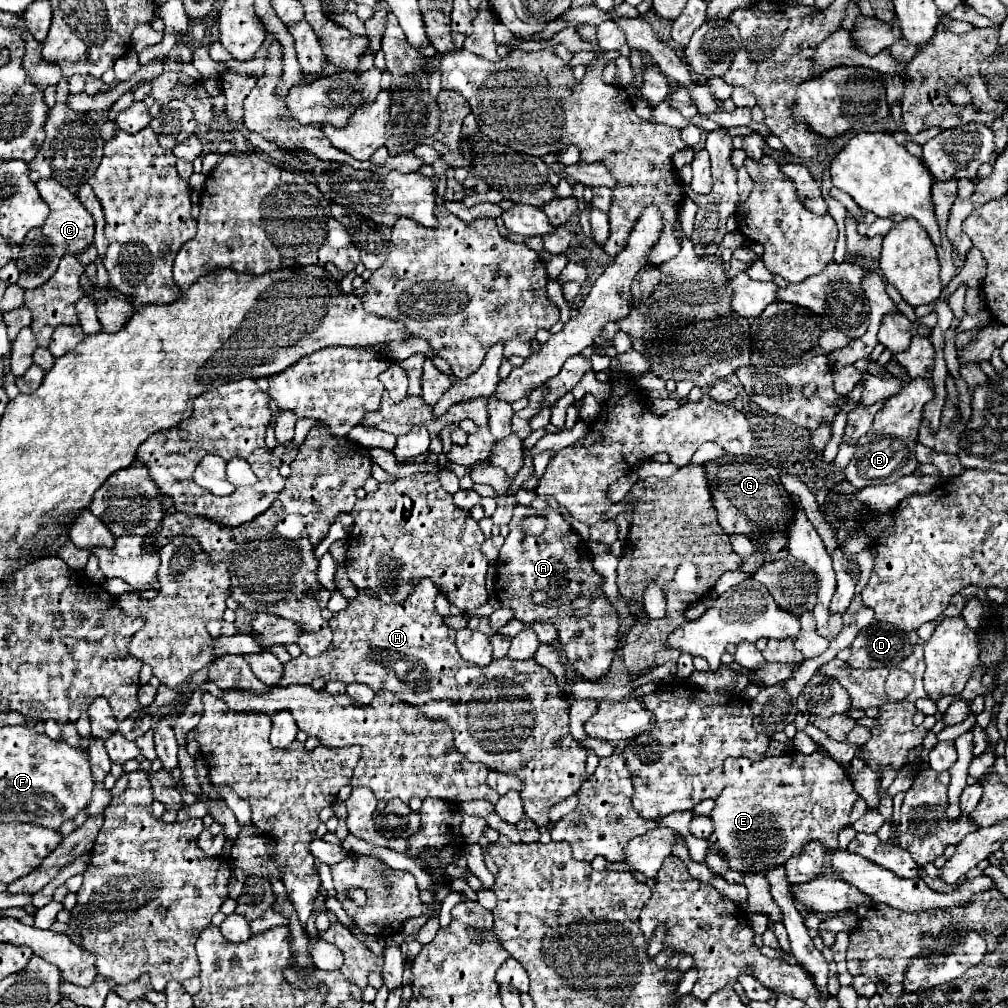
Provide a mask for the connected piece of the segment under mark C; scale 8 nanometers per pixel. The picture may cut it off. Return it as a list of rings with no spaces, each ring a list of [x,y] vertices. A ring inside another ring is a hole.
[[[40,179],[36,187],[40,189],[42,199],[48,203],[50,215],[44,221],[44,225],[38,229],[32,229],[30,235],[26,235],[24,243],[20,245],[20,257],[16,261],[16,267],[20,271],[18,287],[22,289],[40,287],[54,275],[62,255],[78,255],[94,243],[94,219],[82,207],[80,199],[68,191],[68,187],[60,185],[54,179]]]

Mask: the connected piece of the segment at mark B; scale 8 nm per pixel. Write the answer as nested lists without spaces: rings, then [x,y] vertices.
[[[914,379],[912,383],[904,385],[898,395],[890,397],[884,403],[884,407],[876,413],[872,429],[862,439],[858,439],[856,453],[844,469],[846,481],[862,489],[868,485],[894,483],[896,479],[914,473],[918,465],[916,455],[914,455],[916,453],[914,441],[918,437],[918,425],[922,421],[922,407],[932,399],[934,399],[932,383],[924,379]]]

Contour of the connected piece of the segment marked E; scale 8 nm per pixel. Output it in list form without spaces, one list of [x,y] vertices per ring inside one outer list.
[[[790,751],[762,761],[750,761],[746,757],[726,759],[724,775],[726,787],[716,799],[714,809],[708,813],[714,827],[708,837],[708,845],[718,847],[718,851],[726,855],[728,867],[738,873],[766,873],[770,867],[786,865],[790,855],[802,851],[802,845],[810,841],[820,841],[824,851],[834,851],[838,847],[838,831],[850,823],[852,805],[858,799],[858,793],[844,769],[834,759],[824,757],[818,751],[812,755]]]

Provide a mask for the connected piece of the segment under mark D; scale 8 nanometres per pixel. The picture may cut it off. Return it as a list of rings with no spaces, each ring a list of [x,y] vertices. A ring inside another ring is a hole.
[[[872,621],[868,627],[862,629],[862,633],[852,643],[850,659],[846,661],[852,669],[876,669],[876,667],[896,667],[900,661],[904,661],[912,653],[910,639],[904,631],[898,631],[892,623],[884,621]]]

